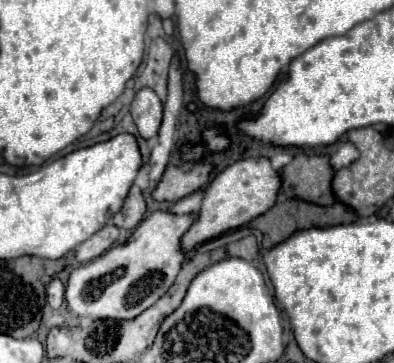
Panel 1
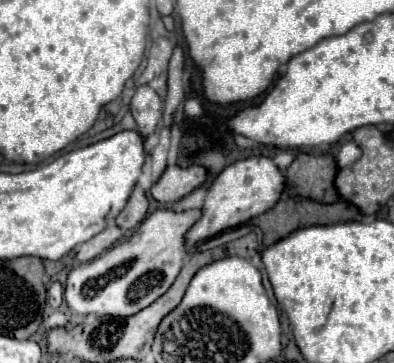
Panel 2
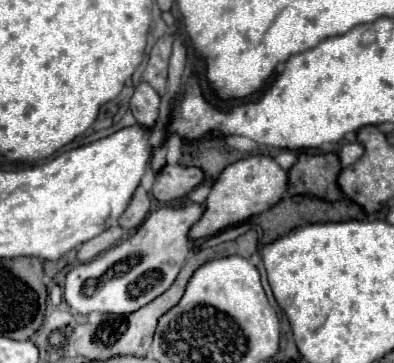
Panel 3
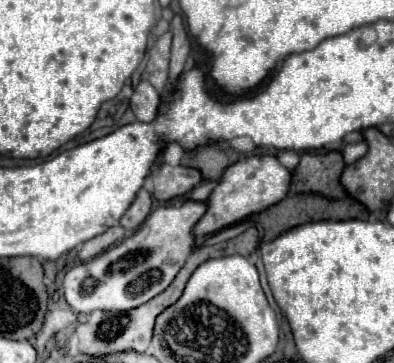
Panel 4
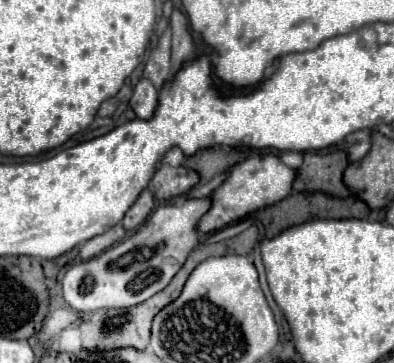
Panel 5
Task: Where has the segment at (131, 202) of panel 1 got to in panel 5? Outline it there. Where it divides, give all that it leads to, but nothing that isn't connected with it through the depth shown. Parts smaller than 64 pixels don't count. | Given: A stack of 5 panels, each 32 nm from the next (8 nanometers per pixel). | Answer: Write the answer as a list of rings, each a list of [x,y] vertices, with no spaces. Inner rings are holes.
[[[142,190],[142,194],[132,204],[132,208],[124,214],[120,224],[126,230],[136,230],[146,220],[146,216],[152,212],[152,208],[154,208],[154,196],[152,196],[152,192],[150,190]]]

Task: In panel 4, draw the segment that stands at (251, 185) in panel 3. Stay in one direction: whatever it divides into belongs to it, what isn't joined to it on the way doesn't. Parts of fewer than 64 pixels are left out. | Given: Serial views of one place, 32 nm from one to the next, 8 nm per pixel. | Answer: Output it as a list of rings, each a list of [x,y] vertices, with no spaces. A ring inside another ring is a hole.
[[[250,156],[246,160],[228,166],[220,182],[212,190],[210,198],[206,200],[208,210],[194,226],[194,236],[208,236],[220,232],[226,226],[238,224],[248,216],[266,210],[268,206],[280,202],[286,196],[288,186],[290,186],[290,170],[286,170],[274,156]]]

